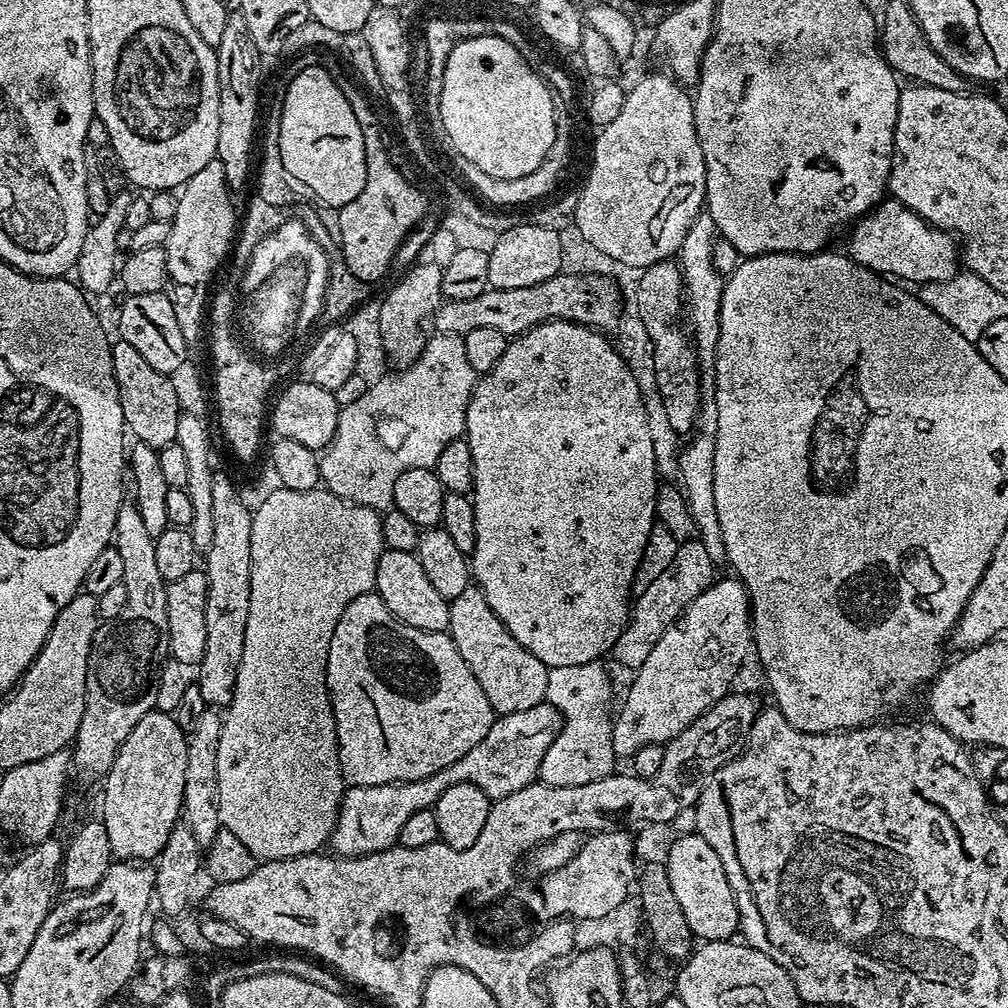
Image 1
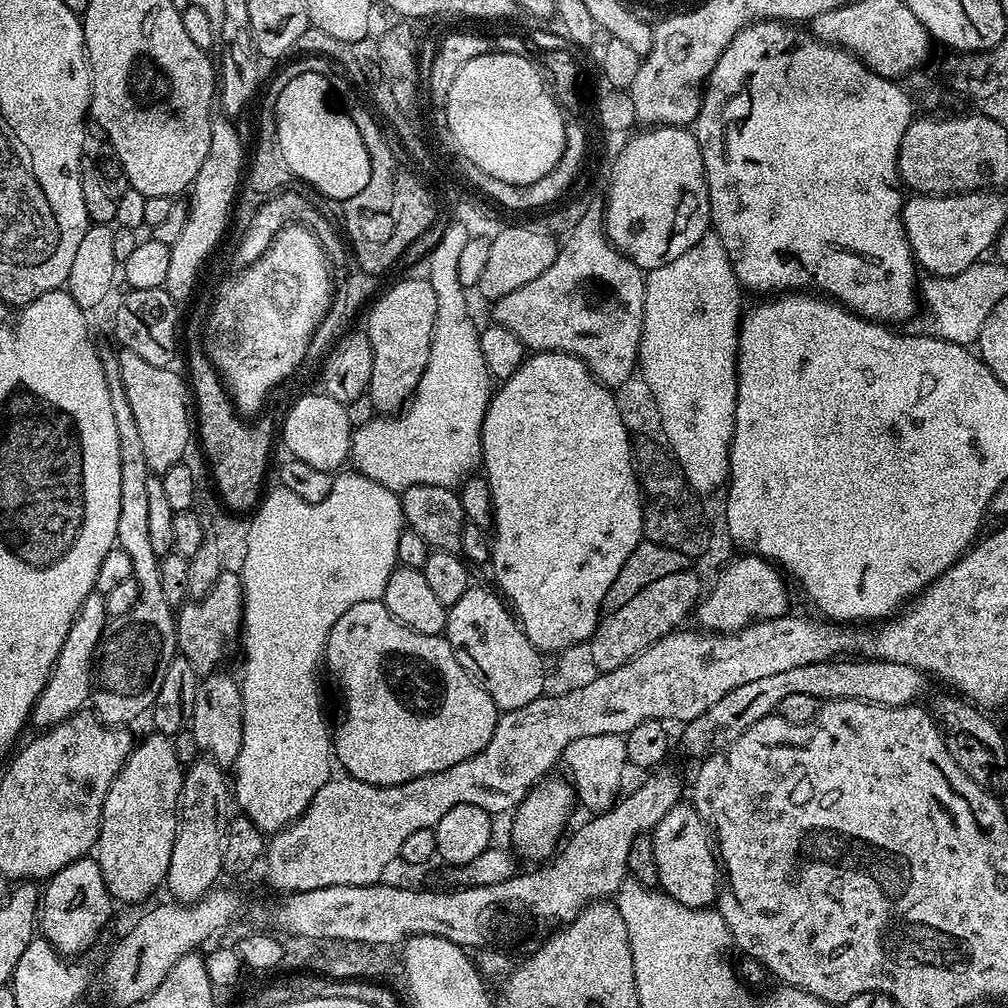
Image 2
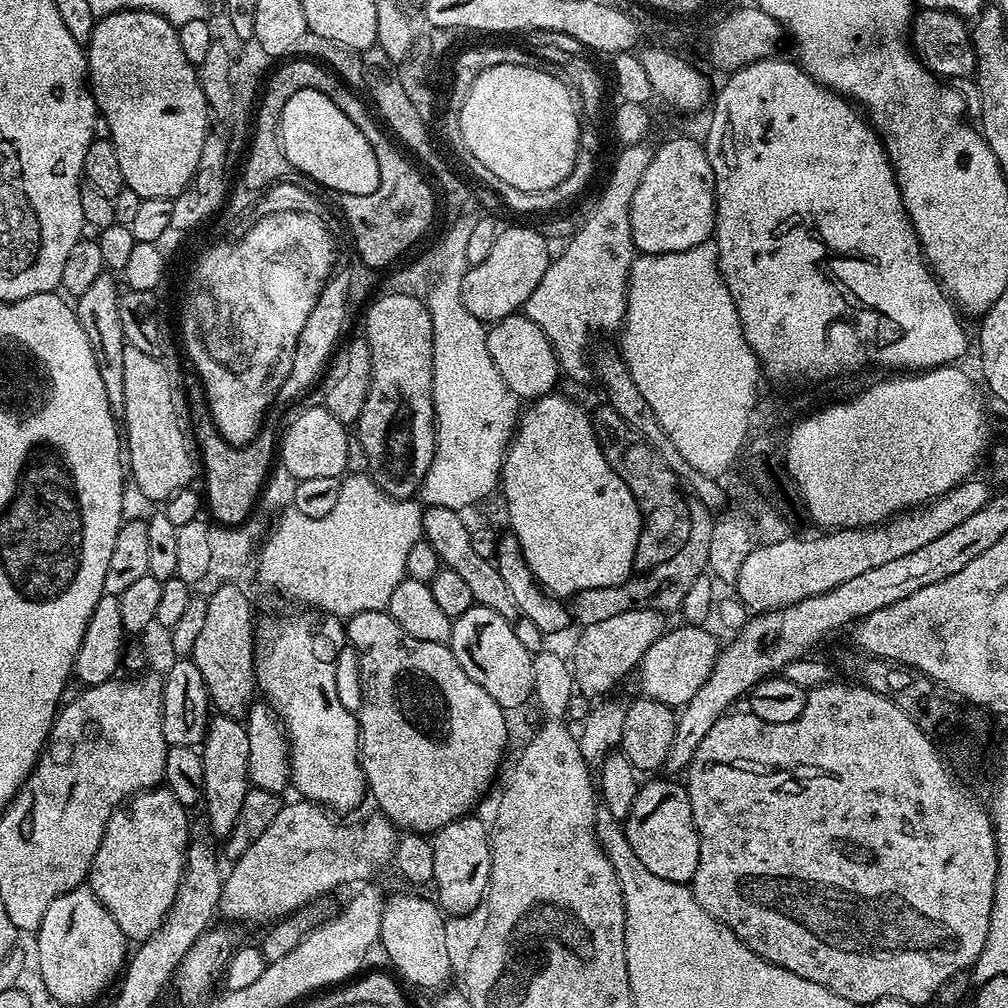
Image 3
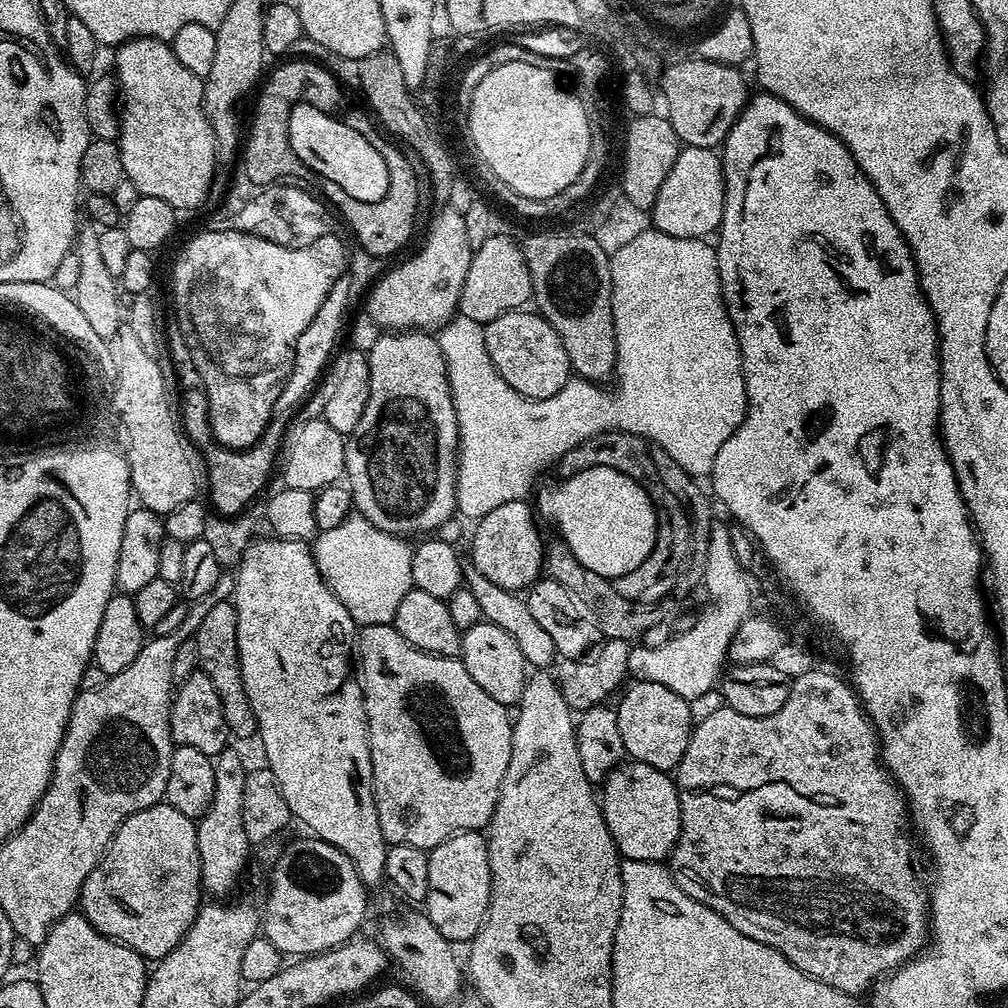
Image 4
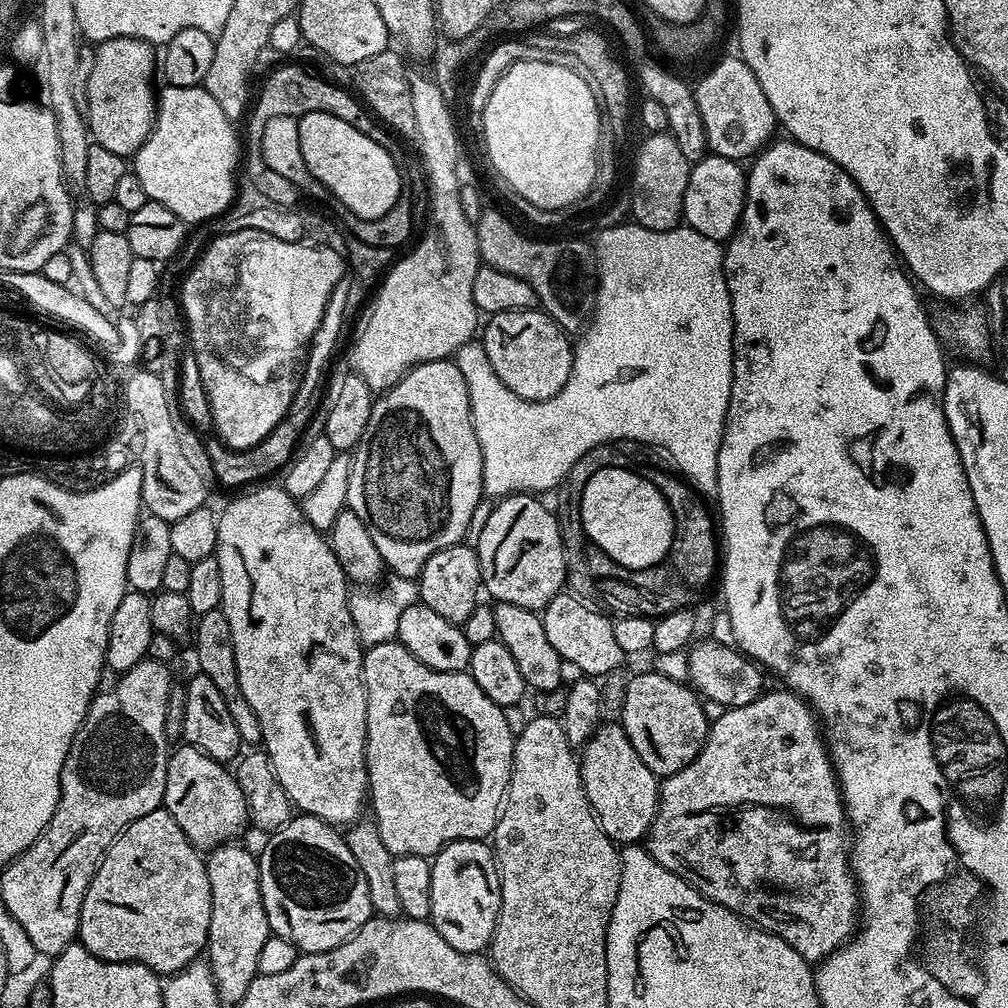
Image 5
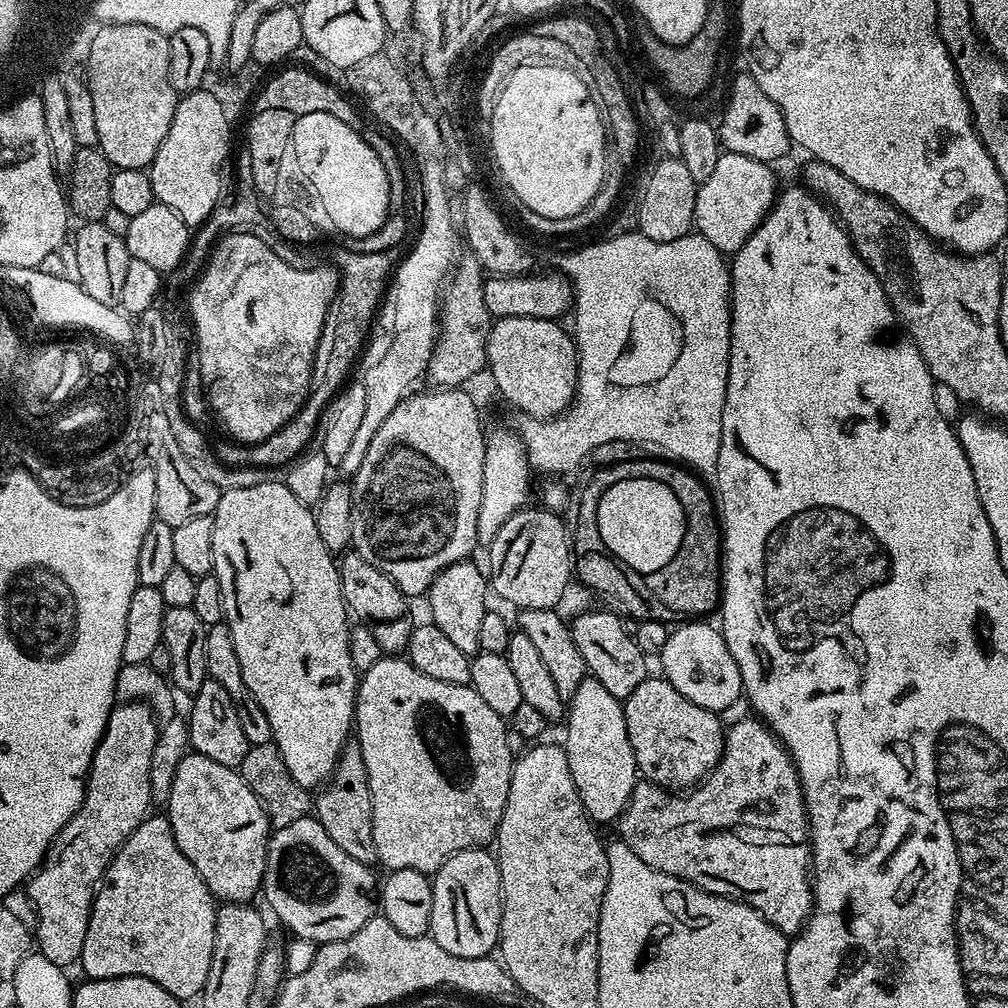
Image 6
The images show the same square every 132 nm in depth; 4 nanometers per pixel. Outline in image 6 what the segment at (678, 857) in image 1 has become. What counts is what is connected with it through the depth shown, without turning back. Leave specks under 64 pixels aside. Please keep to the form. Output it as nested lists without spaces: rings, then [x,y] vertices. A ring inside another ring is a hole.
[[[585,678],[576,685],[571,700],[566,704],[566,725],[568,724],[568,737],[562,740],[562,747],[568,756],[568,772],[574,778],[576,793],[584,804],[584,811],[597,825],[603,826],[619,821],[624,808],[628,804],[630,794],[638,782],[638,769],[634,750],[630,746],[630,734],[626,730],[624,705],[602,682]]]

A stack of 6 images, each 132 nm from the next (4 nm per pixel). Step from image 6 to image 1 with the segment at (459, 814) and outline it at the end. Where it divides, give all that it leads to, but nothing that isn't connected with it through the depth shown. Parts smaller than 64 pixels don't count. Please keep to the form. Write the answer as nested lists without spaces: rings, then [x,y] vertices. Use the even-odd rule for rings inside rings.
[[[375,591],[362,594],[342,610],[330,650],[326,658],[326,687],[332,703],[338,738],[340,779],[345,785],[382,786],[405,784],[430,774],[438,774],[446,766],[458,762],[473,746],[478,746],[496,721],[490,698],[478,686],[474,670],[466,666],[466,658],[458,654],[447,631],[431,632],[406,626],[382,602]]]

